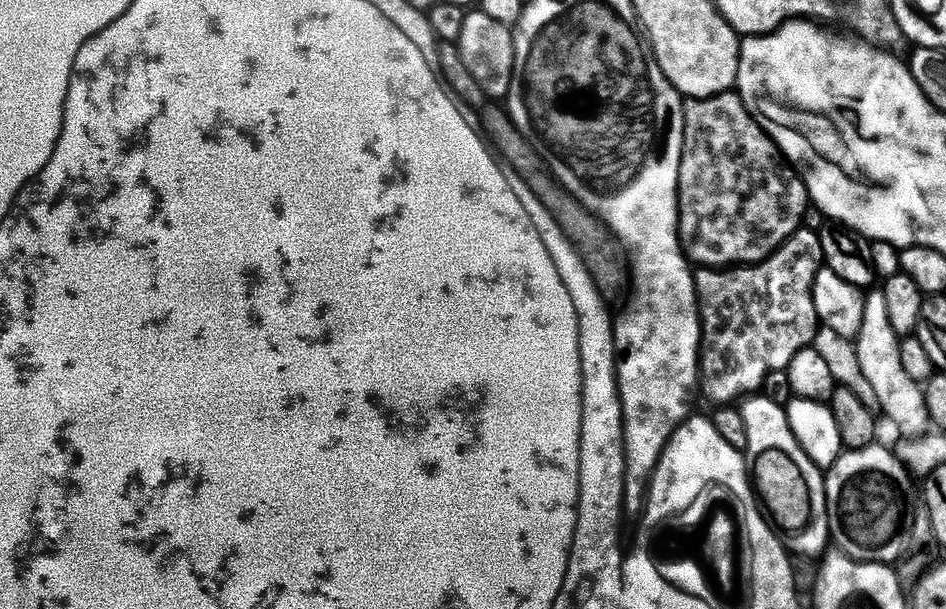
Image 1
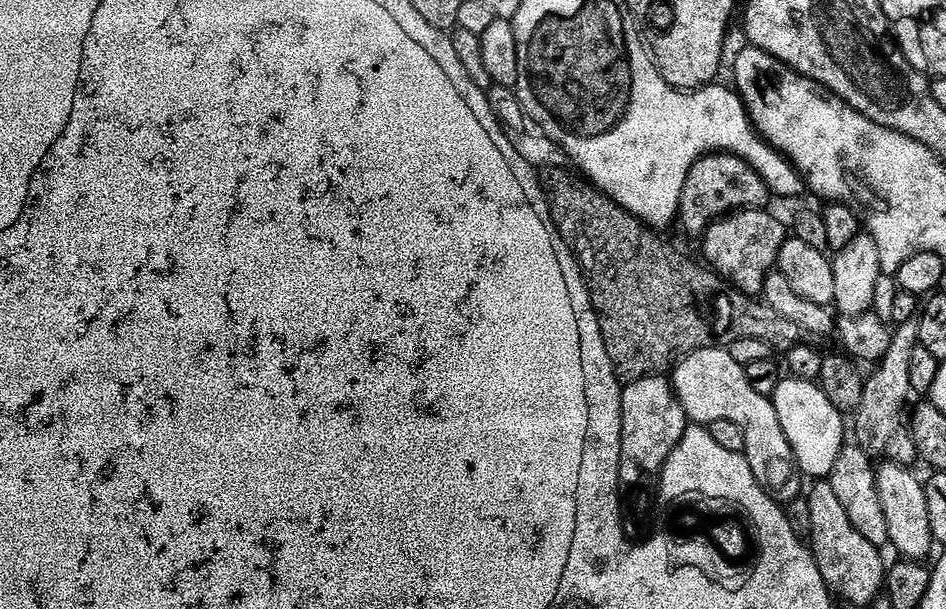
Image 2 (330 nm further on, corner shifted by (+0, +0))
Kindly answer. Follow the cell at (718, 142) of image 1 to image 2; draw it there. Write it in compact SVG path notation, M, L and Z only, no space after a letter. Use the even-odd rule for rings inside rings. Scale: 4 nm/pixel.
M730 152L702 156L684 183L678 224L690 235L700 238L715 221L729 214L763 209L767 205L764 203L768 196L770 197L768 185L740 156L734 156Z

